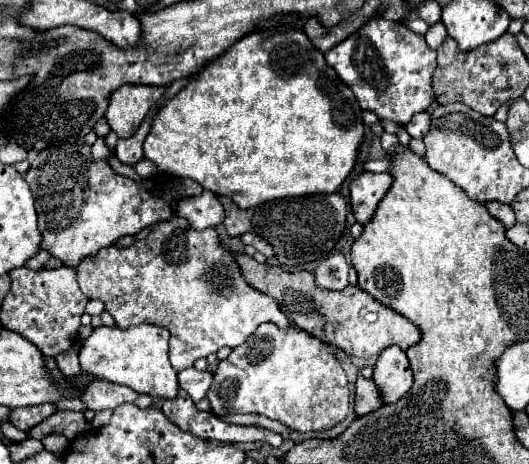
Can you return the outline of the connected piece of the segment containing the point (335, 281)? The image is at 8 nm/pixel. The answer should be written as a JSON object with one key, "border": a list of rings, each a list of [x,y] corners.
{"border":[[[337,253],[337,255],[331,255],[329,259],[325,259],[315,269],[315,281],[323,289],[331,289],[331,291],[345,289],[349,285],[347,271],[349,271],[349,265],[347,265],[345,257],[341,253]]]}

